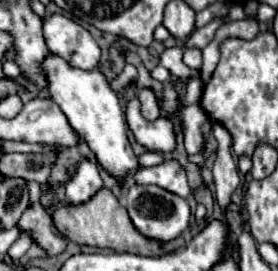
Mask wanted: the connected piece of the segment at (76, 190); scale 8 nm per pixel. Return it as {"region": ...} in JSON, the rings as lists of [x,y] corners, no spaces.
{"region":[[[88,158],[78,162],[76,174],[66,182],[66,202],[80,204],[90,200],[102,188],[102,178],[98,174],[98,166]]]}

